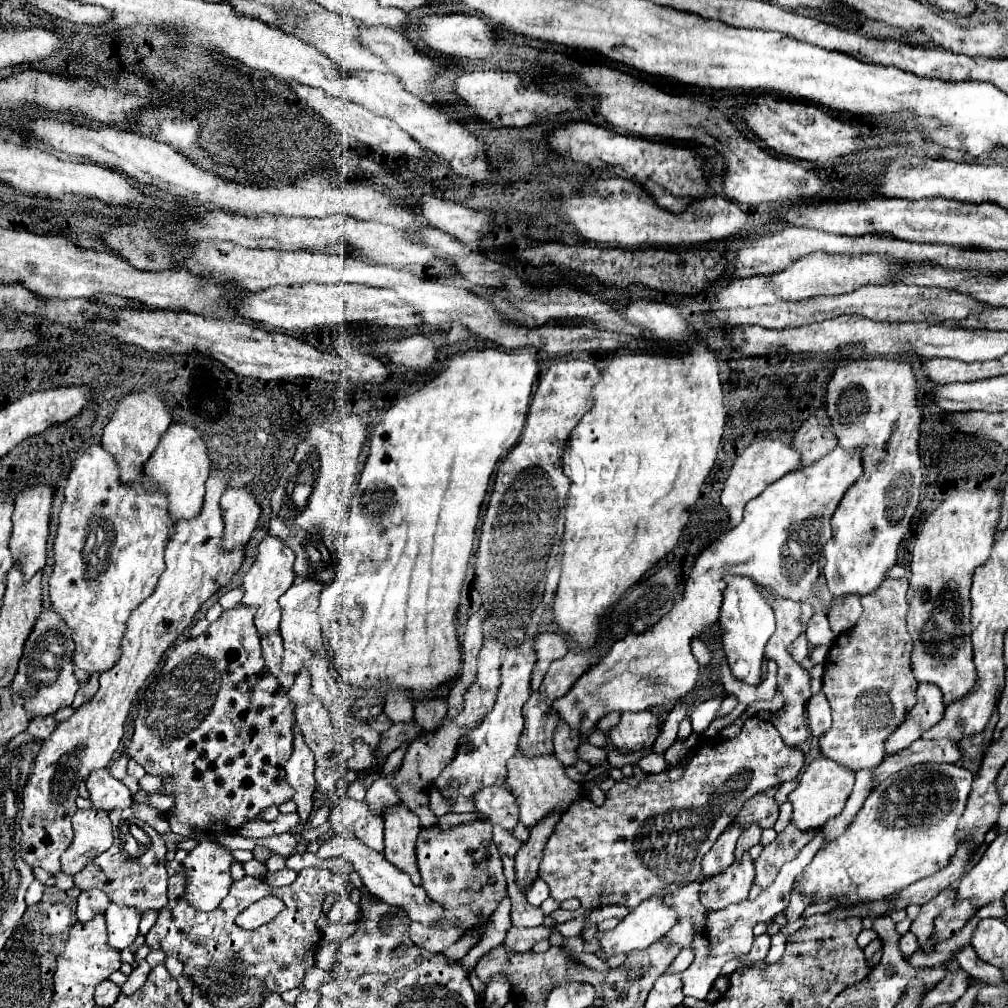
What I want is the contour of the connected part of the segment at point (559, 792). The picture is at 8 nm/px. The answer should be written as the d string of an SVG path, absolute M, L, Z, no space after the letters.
M517 749L515 755L507 761L507 785L517 795L521 809L519 819L525 823L525 827L533 827L533 823L537 823L541 815L549 815L549 811L565 811L571 803L583 799L583 787L565 775L565 767L557 761L555 753L525 757Z

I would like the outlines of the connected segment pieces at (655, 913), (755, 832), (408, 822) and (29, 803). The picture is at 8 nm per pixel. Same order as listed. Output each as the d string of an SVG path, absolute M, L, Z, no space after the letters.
M649 897L639 907L631 909L617 927L603 931L599 935L599 941L607 955L645 949L663 937L675 923L675 907L667 905L665 897Z
M751 823L749 827L745 827L745 831L741 833L741 837L739 837L739 841L737 841L737 849L735 849L735 857L737 857L737 859L741 857L741 851L749 851L753 845L759 843L761 831L763 831L763 829L759 827L759 823Z
M405 803L391 805L383 813L385 819L385 859L395 865L397 869L411 875L413 883L419 885L421 877L417 873L415 863L415 841L417 841L417 829L421 829L417 815L409 811Z
M213 467L207 479L207 493L201 513L195 519L181 519L175 523L173 535L167 541L165 549L167 567L159 577L153 595L147 597L127 621L127 629L119 645L119 661L109 671L101 673L97 693L69 719L57 725L57 729L51 733L51 737L45 741L45 747L37 755L33 773L21 791L23 855L31 867L43 867L53 875L61 869L59 859L73 839L71 817L77 811L77 781L87 779L93 769L109 765L123 737L123 727L131 705L137 699L139 689L143 689L149 677L161 667L163 653L171 645L175 645L177 637L183 635L183 631L191 625L193 615L199 611L199 607L215 591L225 587L239 571L245 557L245 545L239 545L233 551L225 551L221 545L225 521L219 499L225 493L227 483L229 471Z

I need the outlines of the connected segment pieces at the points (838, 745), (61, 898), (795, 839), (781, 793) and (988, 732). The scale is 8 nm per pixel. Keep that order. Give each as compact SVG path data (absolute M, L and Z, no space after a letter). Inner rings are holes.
M885 579L885 583L873 591L873 595L861 597L861 605L863 615L849 631L835 639L823 665L825 673L821 691L831 703L833 725L819 737L819 747L825 757L857 771L857 781L841 815L823 825L821 831L825 835L825 843L821 847L849 827L859 807L873 791L875 769L871 767L877 767L877 763L883 761L887 737L905 721L907 713L915 705L917 681L911 671L913 641L905 627L909 609L907 589L901 589L901 583L893 579Z
M47 887L45 895L43 895L43 903L45 903L45 905L51 905L51 903L65 903L65 905L69 905L71 909L75 909L75 905L77 905L75 899L69 899L67 893L65 893L65 891L59 891L57 887Z
M789 821L785 831L779 833L773 843L763 847L761 855L755 859L755 869L757 869L755 885L759 885L761 889L767 889L775 881L781 865L793 859L801 851L801 847L807 845L815 835L817 835L817 829L801 831L793 827L793 821Z
M793 779L793 781L787 781L787 783L783 783L779 789L777 789L777 793L775 793L775 799L777 799L777 803L781 805L783 801L787 801L787 795L797 787L797 783L799 783L799 779Z
M995 709L995 713L993 713L993 717L991 717L991 721L989 721L985 731L981 731L977 735L971 735L971 737L965 737L965 739L959 741L959 745L963 749L963 755L965 755L963 765L969 771L973 767L977 767L977 759L981 759L981 751L989 745L989 739L993 739L993 731L995 731L995 723L997 721L999 721L999 715L997 715L997 709Z

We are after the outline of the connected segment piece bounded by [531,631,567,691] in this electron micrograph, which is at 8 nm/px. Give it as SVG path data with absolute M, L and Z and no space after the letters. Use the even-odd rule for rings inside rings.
M539 633L535 637L535 651L537 651L537 663L533 669L533 679L531 679L531 689L537 691L537 687L541 685L549 665L555 659L561 659L567 653L567 641L561 633Z

